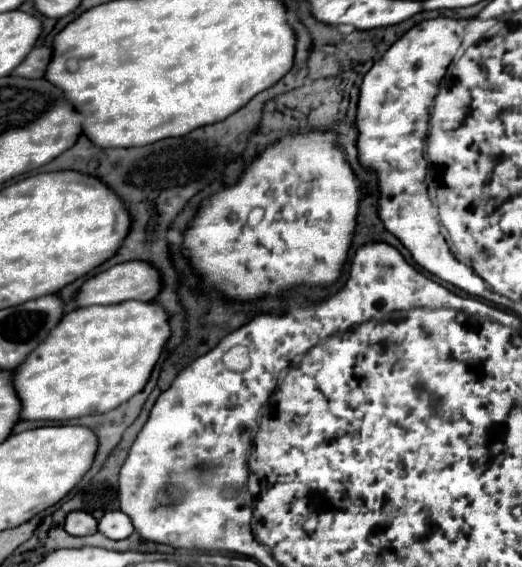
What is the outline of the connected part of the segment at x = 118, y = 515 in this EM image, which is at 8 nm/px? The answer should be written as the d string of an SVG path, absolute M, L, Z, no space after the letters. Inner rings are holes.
M113 510L113 512L107 512L99 520L99 530L111 540L123 540L123 538L131 536L135 528L127 514L123 514L121 510Z

